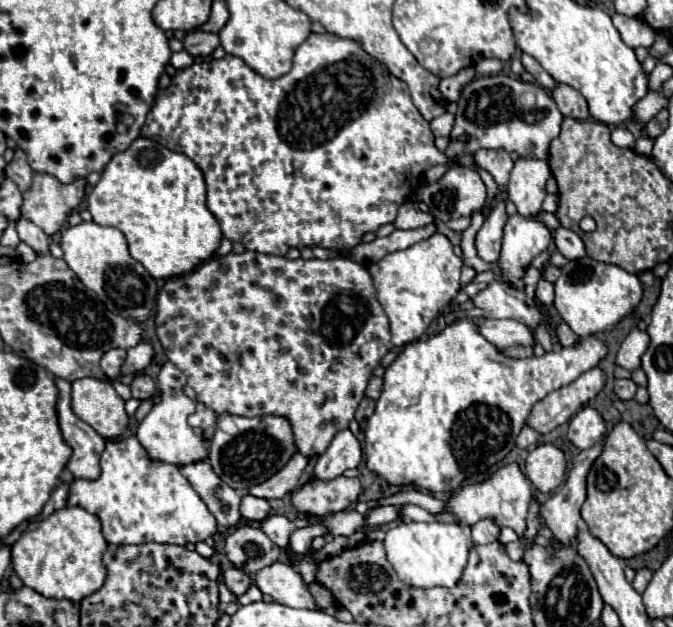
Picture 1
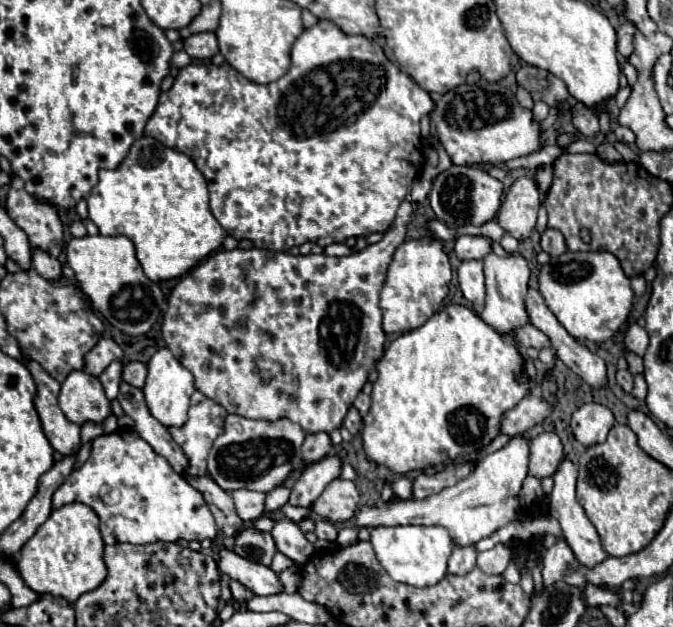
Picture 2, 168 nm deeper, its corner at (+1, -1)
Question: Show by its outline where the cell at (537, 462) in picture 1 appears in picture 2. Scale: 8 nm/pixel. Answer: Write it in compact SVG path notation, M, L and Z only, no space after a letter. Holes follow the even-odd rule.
M543 432L531 440L531 460L529 474L537 478L551 476L563 458L563 446L555 432Z

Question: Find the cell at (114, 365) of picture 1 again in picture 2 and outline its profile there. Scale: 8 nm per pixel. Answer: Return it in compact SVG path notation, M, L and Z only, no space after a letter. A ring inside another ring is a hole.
M101 338L99 344L91 352L87 352L83 372L99 376L113 360L121 360L121 356L123 356L121 348L111 338Z

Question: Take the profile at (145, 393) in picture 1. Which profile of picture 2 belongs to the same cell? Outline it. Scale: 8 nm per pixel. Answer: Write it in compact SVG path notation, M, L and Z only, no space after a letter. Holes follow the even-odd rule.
M127 362L123 366L123 380L135 388L143 388L147 376L147 366L143 362Z

